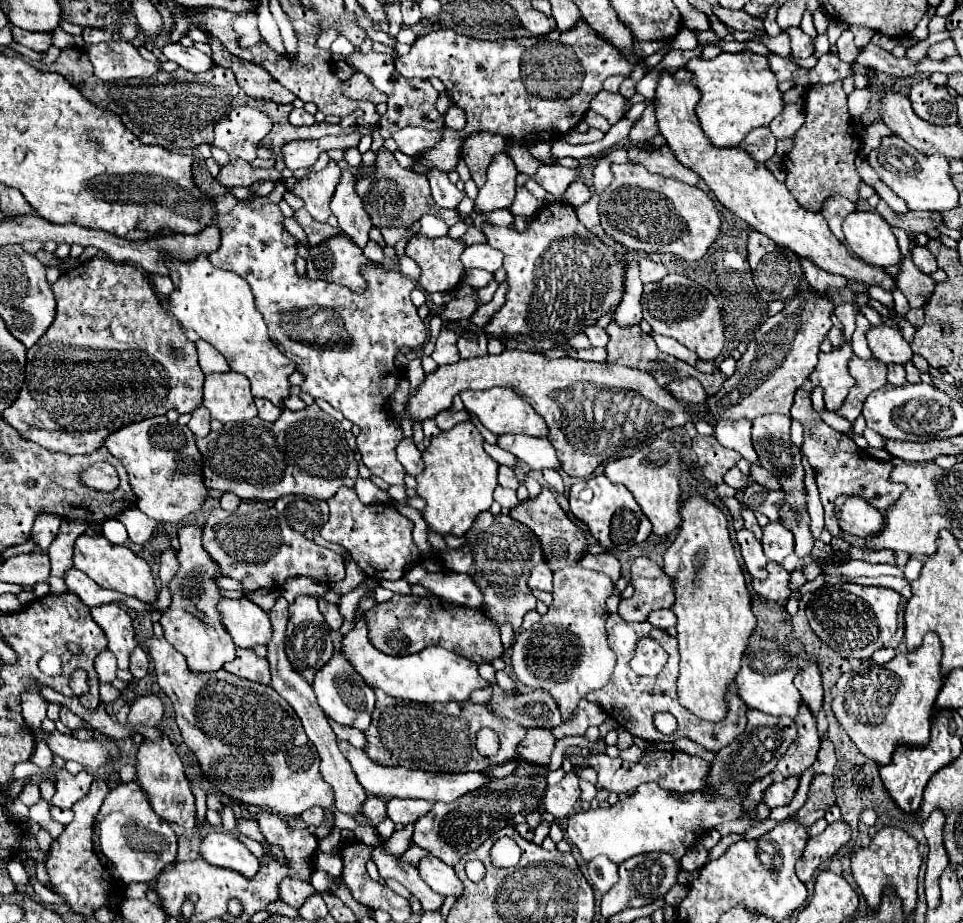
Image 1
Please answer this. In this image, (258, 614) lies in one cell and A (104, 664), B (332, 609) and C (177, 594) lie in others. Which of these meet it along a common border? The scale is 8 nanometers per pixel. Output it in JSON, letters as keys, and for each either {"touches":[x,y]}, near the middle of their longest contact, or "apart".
{"A":"apart","B":"apart","C":{"touches":[225,624]}}

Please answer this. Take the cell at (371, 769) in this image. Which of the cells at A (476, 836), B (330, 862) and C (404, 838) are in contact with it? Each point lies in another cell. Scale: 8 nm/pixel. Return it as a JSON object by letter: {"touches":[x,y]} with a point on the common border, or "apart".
{"A":{"touches":[461,794]},"B":"apart","C":"apart"}

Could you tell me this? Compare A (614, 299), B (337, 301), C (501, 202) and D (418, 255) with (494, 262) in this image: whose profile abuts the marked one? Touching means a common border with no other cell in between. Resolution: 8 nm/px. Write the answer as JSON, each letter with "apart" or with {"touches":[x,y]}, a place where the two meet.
{"A":{"touches":[496,249]},"B":"apart","C":"apart","D":{"touches":[460,258]}}

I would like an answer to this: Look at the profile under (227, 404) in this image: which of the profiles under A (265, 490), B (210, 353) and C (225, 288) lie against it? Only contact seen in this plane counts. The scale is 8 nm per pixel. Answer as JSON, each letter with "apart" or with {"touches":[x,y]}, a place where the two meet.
{"A":{"touches":[240,421]},"B":{"touches":[217,372]},"C":{"touches":[246,378]}}

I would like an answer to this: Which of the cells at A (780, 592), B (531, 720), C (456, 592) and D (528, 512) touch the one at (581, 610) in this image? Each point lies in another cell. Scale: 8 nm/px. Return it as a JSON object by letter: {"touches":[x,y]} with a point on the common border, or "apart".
{"A":"apart","B":{"touches":[551,697]},"C":"apart","D":{"touches":[564,564]}}

